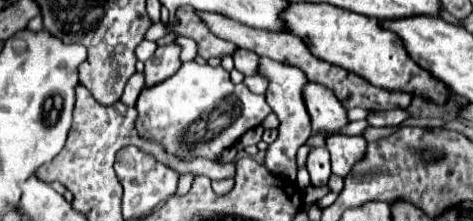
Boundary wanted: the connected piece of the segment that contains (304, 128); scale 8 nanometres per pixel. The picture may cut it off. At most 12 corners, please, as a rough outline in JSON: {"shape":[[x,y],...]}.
{"shape":[[261,57],[265,97],[281,121],[265,167],[295,181],[297,149],[311,137],[307,77]]}

